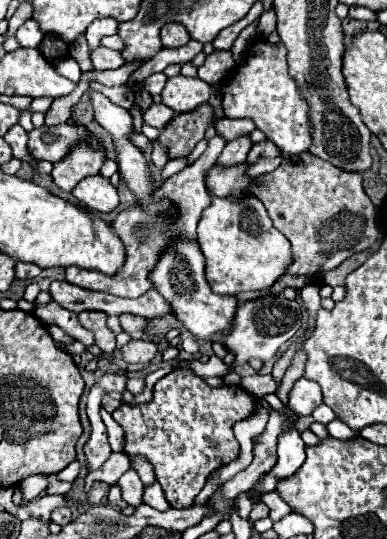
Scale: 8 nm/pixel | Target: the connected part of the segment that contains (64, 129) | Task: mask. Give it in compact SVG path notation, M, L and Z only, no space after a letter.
M59 124L53 128L43 126L39 130L29 132L27 148L29 154L37 160L57 162L69 152L69 146L77 144L83 138L87 138L93 146L97 144L97 138L87 128L77 128L73 124Z

